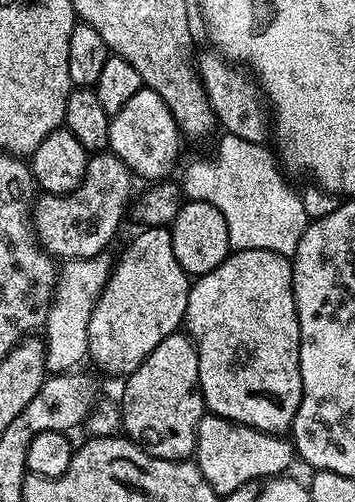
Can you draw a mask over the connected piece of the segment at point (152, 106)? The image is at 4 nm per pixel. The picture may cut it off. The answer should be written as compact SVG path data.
M142 87L128 101L124 110L110 117L109 151L124 161L135 177L143 176L146 182L158 182L174 168L178 160L178 140L180 133L172 118L172 110L164 106L164 98L151 88Z

